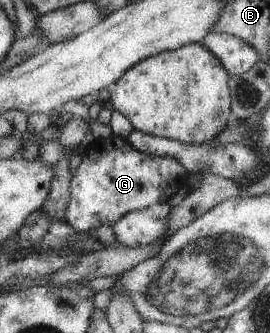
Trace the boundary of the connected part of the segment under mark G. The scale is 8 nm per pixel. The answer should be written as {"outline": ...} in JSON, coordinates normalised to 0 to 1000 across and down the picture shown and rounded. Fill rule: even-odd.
{"outline":[[[400,402],[393,417],[333,429],[300,465],[300,483],[274,520],[256,538],[259,586],[244,634],[237,634],[237,661],[259,673],[267,688],[300,697],[322,697],[330,688],[356,688],[370,676],[415,682],[452,646],[481,640],[507,628],[541,628],[541,622],[622,604],[637,580],[652,580],[674,556],[693,553],[700,520],[674,495],[630,468],[541,465],[496,447],[467,417],[430,414]]]}

